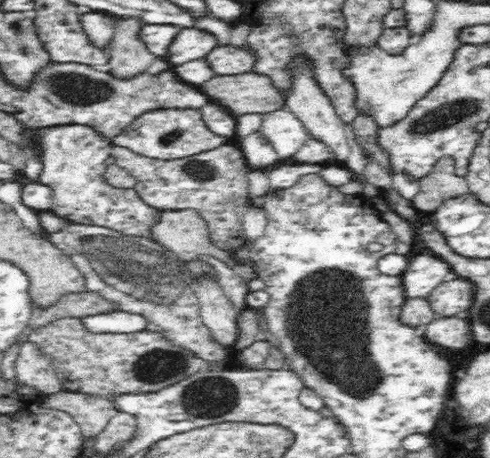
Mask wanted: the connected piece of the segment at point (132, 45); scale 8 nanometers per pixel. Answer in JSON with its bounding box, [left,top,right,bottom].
[108,19,156,81]

